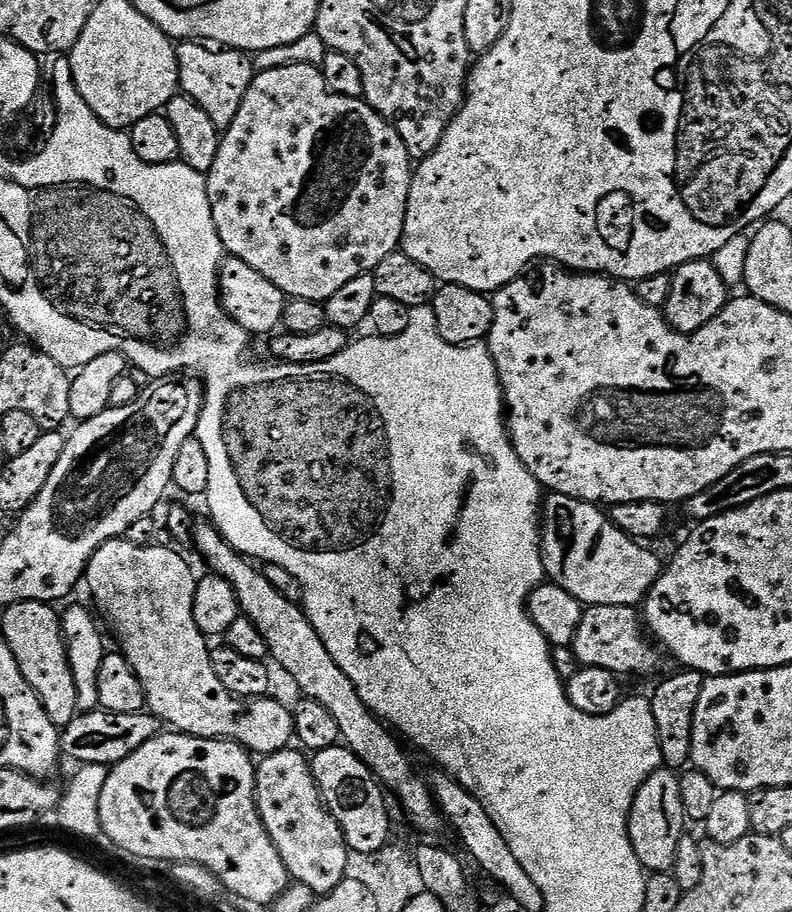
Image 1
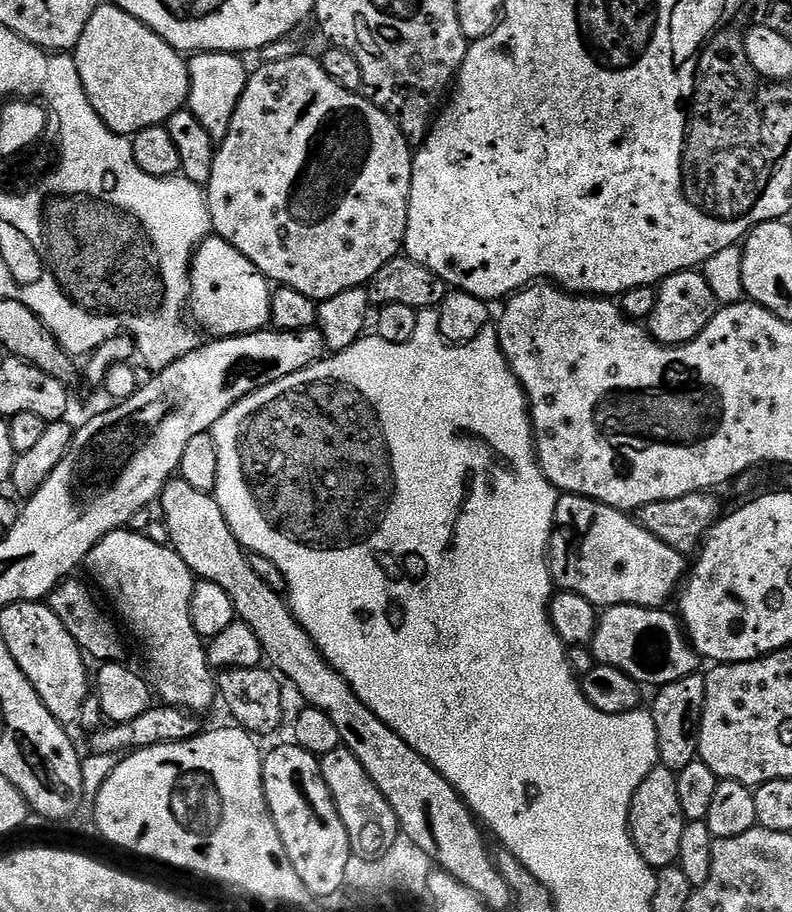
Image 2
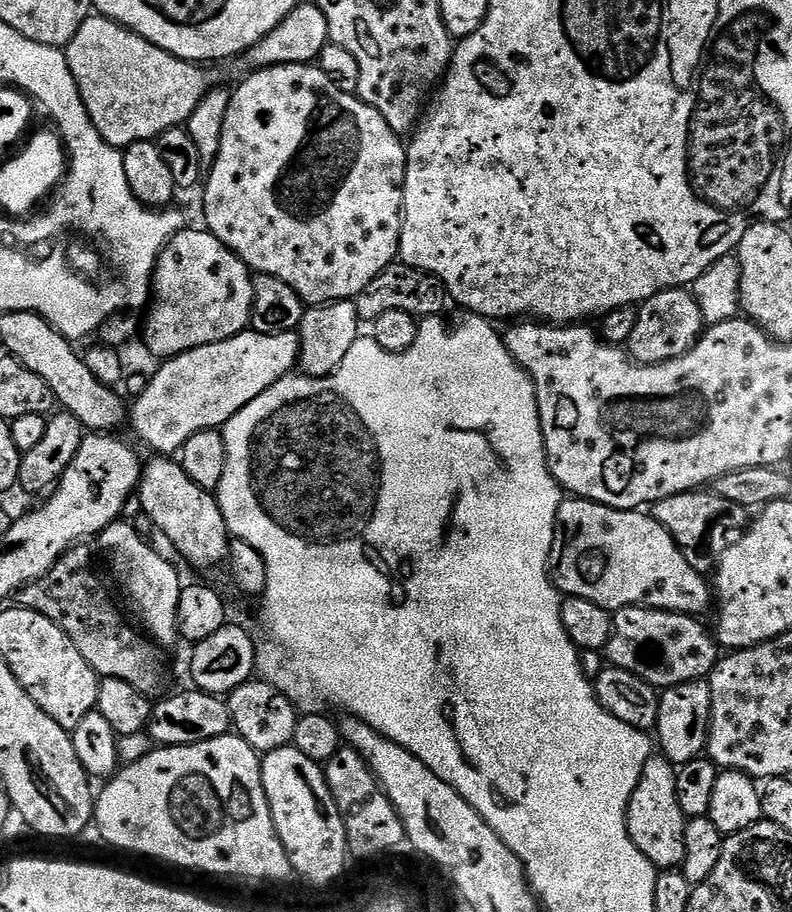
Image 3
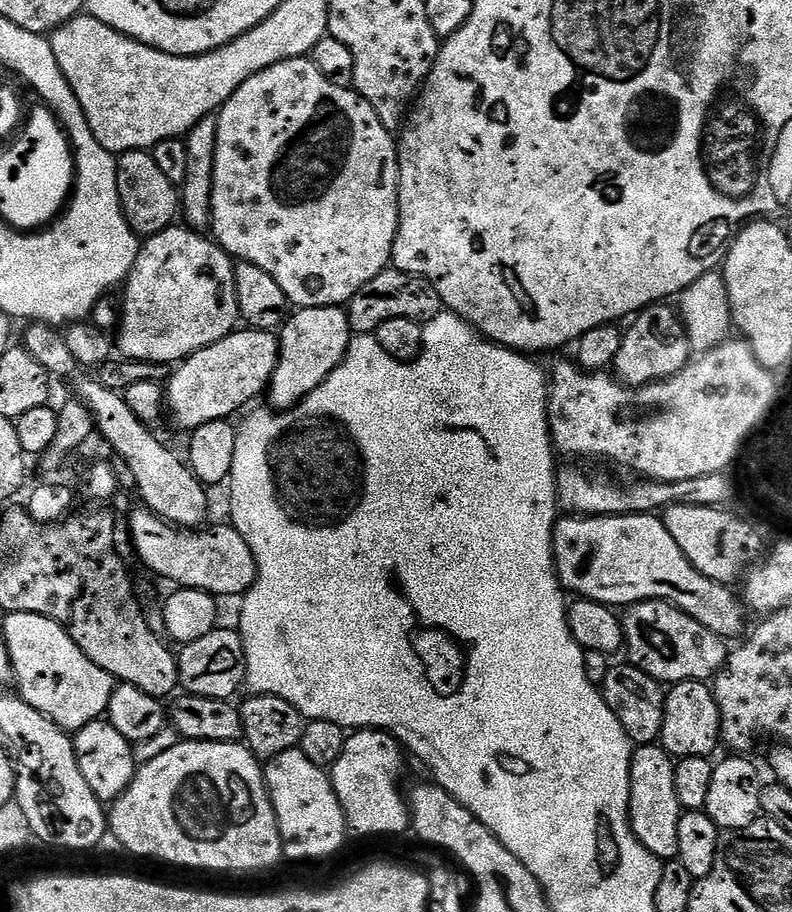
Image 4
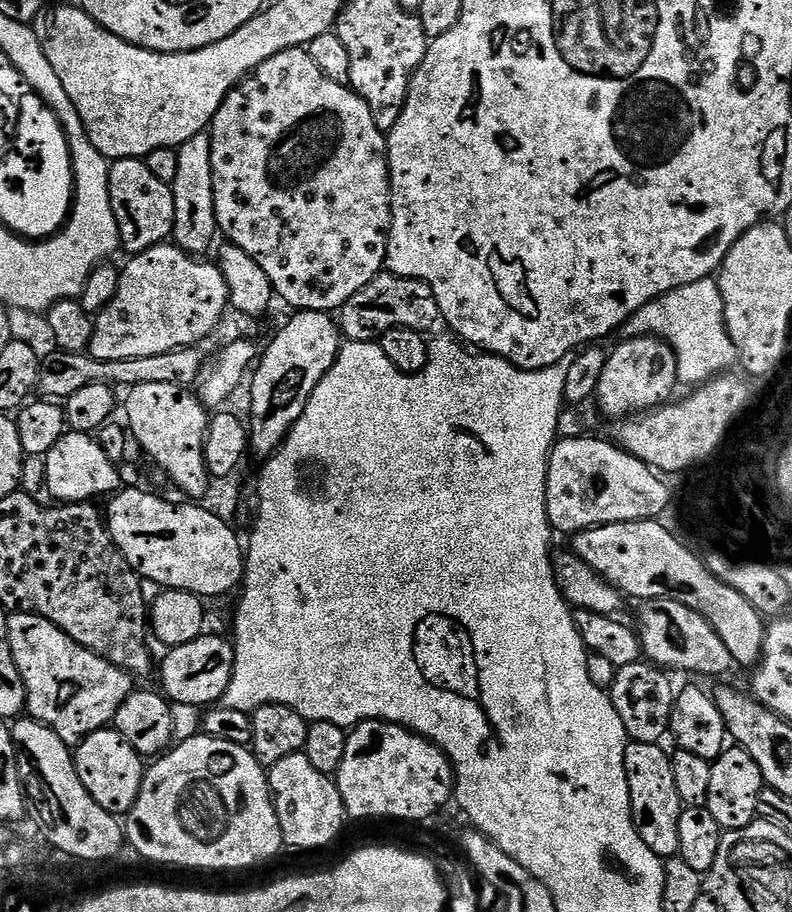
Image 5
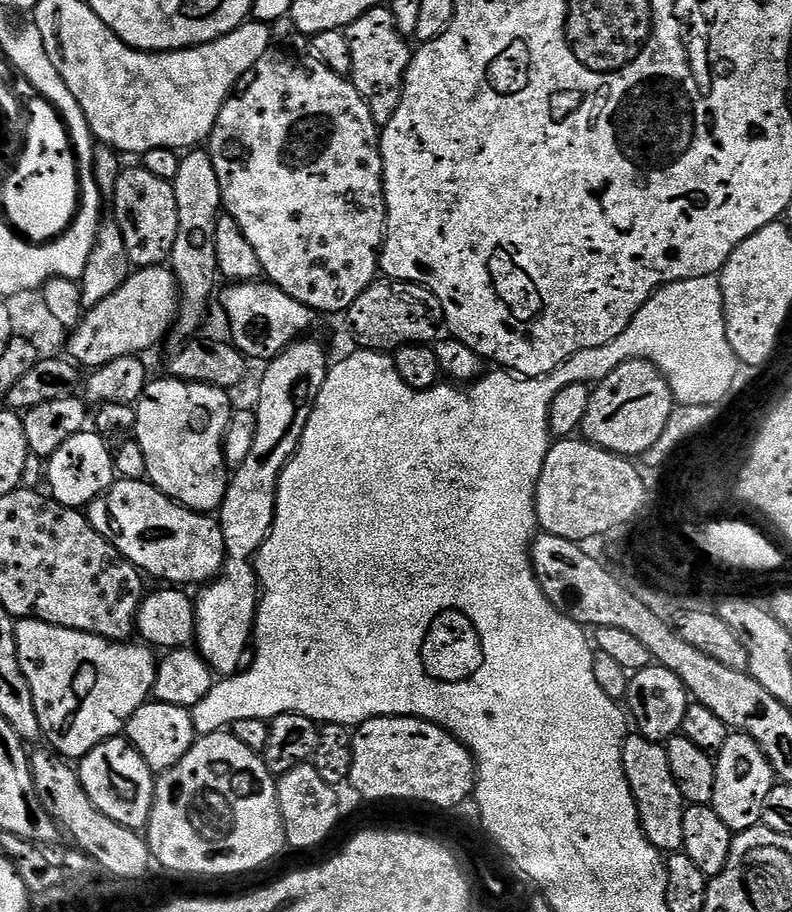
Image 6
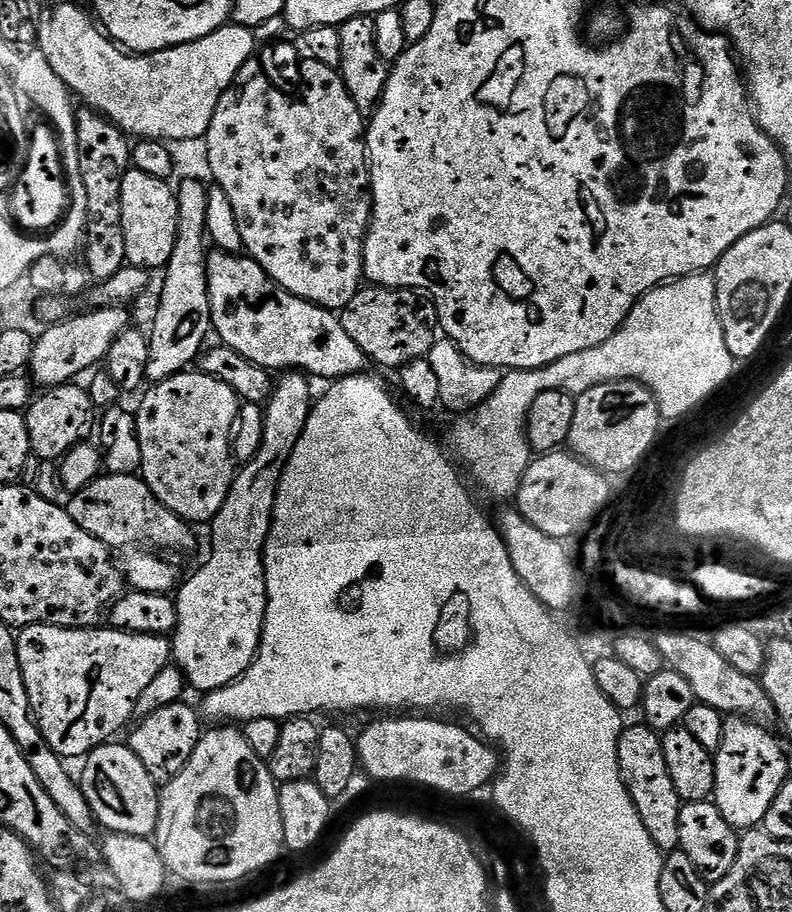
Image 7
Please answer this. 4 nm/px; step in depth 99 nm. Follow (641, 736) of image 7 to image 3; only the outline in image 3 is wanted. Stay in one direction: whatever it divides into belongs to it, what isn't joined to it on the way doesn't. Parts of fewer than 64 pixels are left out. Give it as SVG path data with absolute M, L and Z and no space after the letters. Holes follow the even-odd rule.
M663 754L652 755L646 766L642 766L642 778L638 778L638 786L634 786L628 803L630 838L657 870L679 869L686 858L686 818L682 814L682 806L678 806L676 769L677 765L671 764Z

